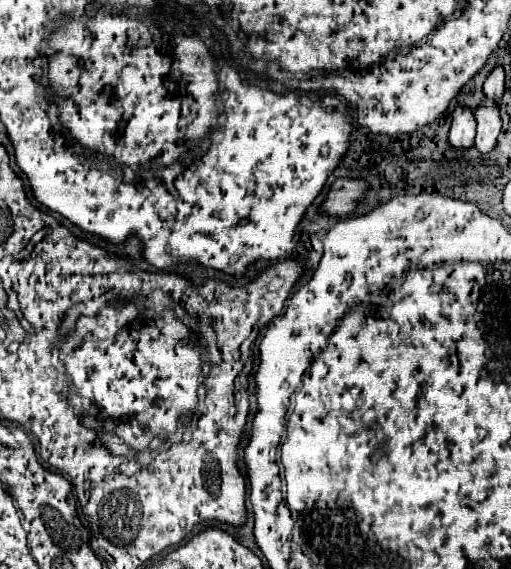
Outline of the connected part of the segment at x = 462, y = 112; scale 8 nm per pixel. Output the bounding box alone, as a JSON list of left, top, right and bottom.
[450,104,476,150]

